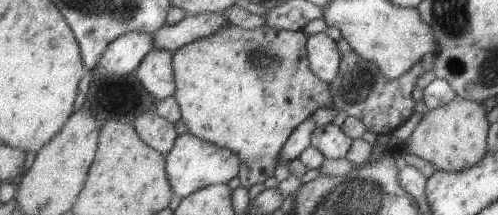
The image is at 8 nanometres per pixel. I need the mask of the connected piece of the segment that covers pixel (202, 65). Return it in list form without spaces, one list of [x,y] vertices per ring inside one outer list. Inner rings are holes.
[[[229,24],[224,25],[219,31],[200,40],[188,43],[186,46],[180,47],[173,54],[173,67],[175,77],[177,78],[177,92],[174,94],[181,104],[183,118],[190,129],[190,133],[207,140],[208,142],[217,144],[219,147],[224,147],[234,152],[237,152],[242,159],[241,172],[239,174],[240,185],[246,189],[256,186],[258,183],[263,183],[272,178],[276,174],[276,166],[281,157],[282,149],[289,138],[293,136],[294,131],[305,120],[308,120],[319,108],[334,107],[333,98],[331,95],[330,85],[318,78],[311,69],[308,52],[308,36],[299,31],[278,30],[268,25],[256,27],[255,29],[244,29],[240,26]]]

